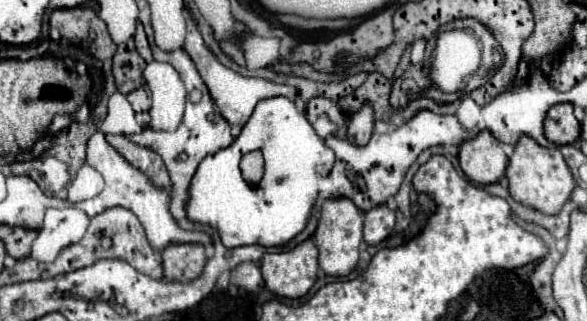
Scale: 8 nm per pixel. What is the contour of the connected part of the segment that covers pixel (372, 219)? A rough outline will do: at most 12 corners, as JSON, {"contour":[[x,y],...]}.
{"contour":[[387,205],[365,213],[363,239],[379,245],[395,227],[395,213]]}

